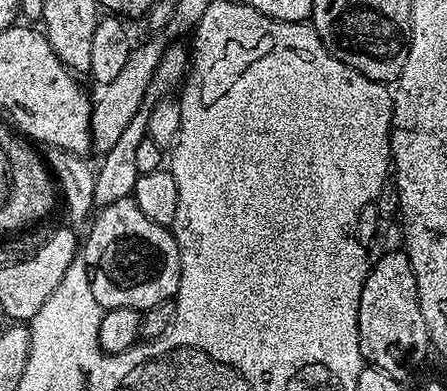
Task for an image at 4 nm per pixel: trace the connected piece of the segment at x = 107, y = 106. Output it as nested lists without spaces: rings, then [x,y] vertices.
[[[152,39],[141,47],[133,46],[129,60],[122,68],[122,73],[102,87],[100,96],[95,96],[92,104],[92,151],[103,153],[114,146],[118,136],[125,131],[126,125],[134,121],[140,107],[145,106],[148,99],[148,86],[154,77],[154,69],[158,69],[158,61],[162,61],[165,44]]]

